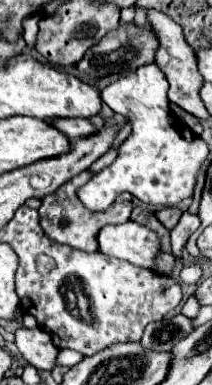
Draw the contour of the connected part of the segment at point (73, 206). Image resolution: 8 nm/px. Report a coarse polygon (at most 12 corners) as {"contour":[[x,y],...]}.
{"contour":[[90,170],[42,198],[40,224],[50,240],[98,250],[96,232],[132,212],[124,192],[106,212],[78,198]]}

